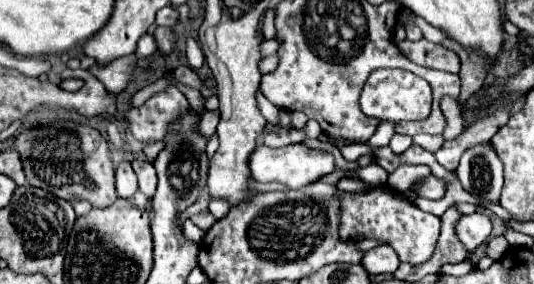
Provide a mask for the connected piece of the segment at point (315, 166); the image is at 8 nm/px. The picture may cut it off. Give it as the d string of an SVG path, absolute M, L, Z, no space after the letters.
M261 144L251 154L249 166L257 182L281 182L287 188L301 188L305 184L317 182L325 174L331 174L335 170L335 158L331 152L321 148L309 148L307 144L291 144L283 148L267 148L265 144Z

